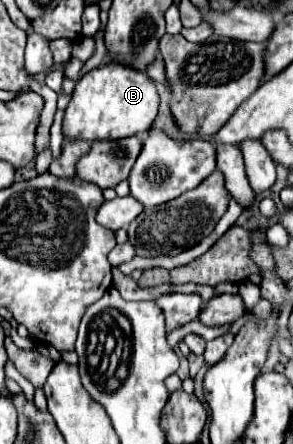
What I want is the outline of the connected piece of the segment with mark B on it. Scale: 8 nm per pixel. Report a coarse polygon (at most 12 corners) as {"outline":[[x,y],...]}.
{"outline":[[105,63],[77,81],[63,137],[149,131],[159,95],[145,73]]}

